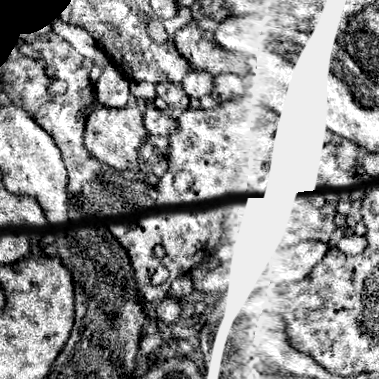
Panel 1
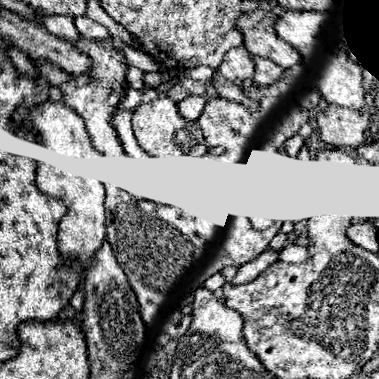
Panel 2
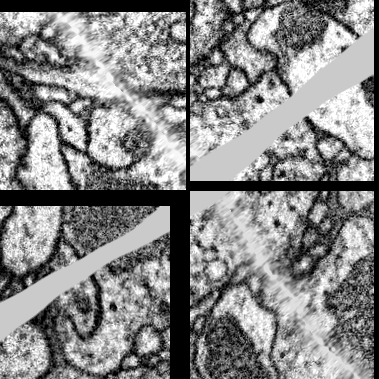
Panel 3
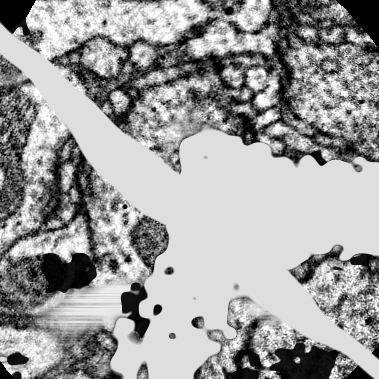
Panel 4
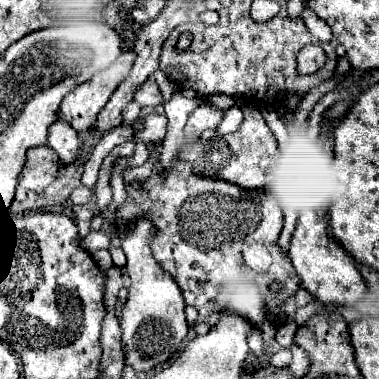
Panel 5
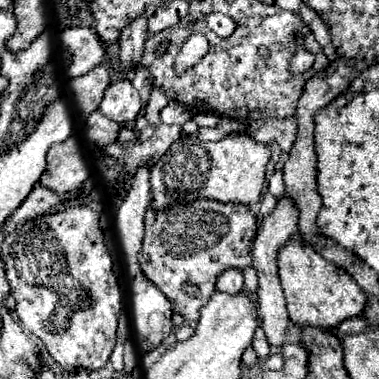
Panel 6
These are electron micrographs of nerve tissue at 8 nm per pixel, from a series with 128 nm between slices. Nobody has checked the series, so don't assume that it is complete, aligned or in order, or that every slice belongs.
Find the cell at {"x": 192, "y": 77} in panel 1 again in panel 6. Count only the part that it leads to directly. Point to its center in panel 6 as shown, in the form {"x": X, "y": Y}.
{"x": 121, "y": 102}

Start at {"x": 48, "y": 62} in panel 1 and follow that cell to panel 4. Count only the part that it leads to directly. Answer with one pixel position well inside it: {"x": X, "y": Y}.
{"x": 152, "y": 250}

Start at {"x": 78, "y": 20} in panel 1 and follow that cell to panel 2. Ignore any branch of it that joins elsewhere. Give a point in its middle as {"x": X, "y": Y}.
{"x": 186, "y": 14}

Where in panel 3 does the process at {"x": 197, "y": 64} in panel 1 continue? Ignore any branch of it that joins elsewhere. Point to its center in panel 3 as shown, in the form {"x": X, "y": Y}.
{"x": 238, "y": 54}

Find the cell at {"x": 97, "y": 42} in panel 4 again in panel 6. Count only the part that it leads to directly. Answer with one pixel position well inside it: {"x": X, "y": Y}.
{"x": 70, "y": 166}

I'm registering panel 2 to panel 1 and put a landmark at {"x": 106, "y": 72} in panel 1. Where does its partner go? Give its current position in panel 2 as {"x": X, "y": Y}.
{"x": 152, "y": 67}

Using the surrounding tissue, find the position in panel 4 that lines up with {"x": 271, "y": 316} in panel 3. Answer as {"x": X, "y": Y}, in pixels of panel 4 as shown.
{"x": 25, "y": 225}

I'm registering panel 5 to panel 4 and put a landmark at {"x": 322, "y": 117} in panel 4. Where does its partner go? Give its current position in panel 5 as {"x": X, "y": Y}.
{"x": 227, "y": 71}

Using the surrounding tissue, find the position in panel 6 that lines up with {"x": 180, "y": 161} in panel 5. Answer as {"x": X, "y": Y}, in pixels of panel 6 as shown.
{"x": 158, "y": 168}

